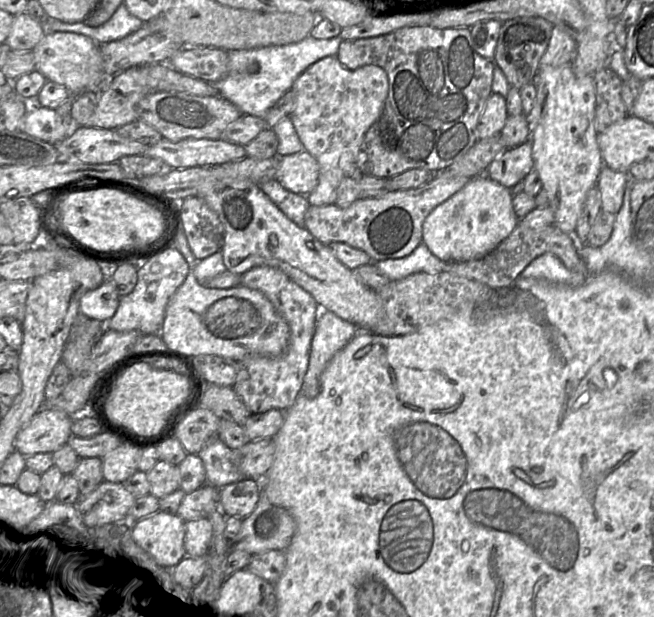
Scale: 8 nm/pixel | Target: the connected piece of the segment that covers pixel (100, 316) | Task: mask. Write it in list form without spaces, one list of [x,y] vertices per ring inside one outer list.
[[[107,277],[98,288],[82,296],[79,305],[80,316],[107,323],[115,314],[119,301],[117,288]]]

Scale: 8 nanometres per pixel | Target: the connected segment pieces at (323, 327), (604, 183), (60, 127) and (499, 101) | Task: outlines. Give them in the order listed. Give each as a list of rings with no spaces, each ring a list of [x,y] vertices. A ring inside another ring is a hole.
[[[320,308],[311,342],[309,364],[301,393],[315,398],[321,389],[321,375],[333,356],[347,345],[359,328],[334,312]]]
[[[603,165],[597,186],[601,194],[601,210],[617,214],[623,202],[623,196],[627,181],[630,179],[629,173],[615,171]]]
[[[41,105],[26,112],[22,121],[22,131],[51,145],[66,139],[63,117],[55,109]]]
[[[492,93],[486,101],[476,128],[477,140],[499,135],[507,118],[506,97]]]

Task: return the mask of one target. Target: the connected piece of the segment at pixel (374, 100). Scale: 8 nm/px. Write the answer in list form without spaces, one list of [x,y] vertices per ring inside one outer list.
[[[334,55],[324,57],[308,67],[291,89],[295,104],[290,120],[304,149],[319,165],[318,183],[307,198],[313,206],[335,204],[336,189],[342,178],[355,171],[358,175],[357,154],[365,133],[382,112],[388,91],[387,75],[376,65],[349,70]]]

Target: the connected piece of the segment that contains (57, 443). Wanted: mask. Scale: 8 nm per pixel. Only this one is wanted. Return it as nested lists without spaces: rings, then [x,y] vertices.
[[[42,408],[19,432],[15,441],[15,450],[25,457],[38,453],[54,453],[66,445],[71,432],[72,417],[63,411]]]

